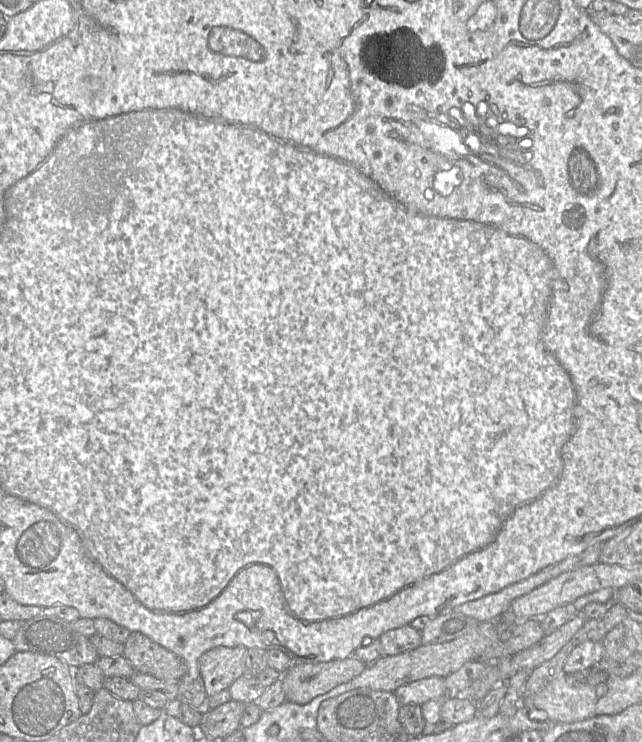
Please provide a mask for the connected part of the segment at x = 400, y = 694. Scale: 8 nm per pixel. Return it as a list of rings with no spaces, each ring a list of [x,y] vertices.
[[[433,676],[400,686],[395,691],[399,705],[422,705],[430,700],[448,697],[445,678]]]

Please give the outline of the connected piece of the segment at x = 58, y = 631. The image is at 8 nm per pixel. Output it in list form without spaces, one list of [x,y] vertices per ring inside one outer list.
[[[43,614],[26,620],[12,641],[15,651],[29,651],[53,656],[67,663],[71,668],[78,668],[84,664],[93,664],[100,657],[90,639],[79,633],[74,628],[73,623],[56,616]]]

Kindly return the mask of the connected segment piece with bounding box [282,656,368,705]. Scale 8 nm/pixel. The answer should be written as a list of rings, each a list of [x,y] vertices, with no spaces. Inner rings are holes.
[[[355,656],[328,662],[294,664],[282,676],[286,700],[304,705],[360,675],[368,664]]]

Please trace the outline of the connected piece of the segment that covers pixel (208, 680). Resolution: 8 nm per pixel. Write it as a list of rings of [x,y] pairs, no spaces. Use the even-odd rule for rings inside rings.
[[[242,645],[219,646],[200,656],[198,669],[208,697],[229,689],[235,680],[244,675],[247,650]]]

